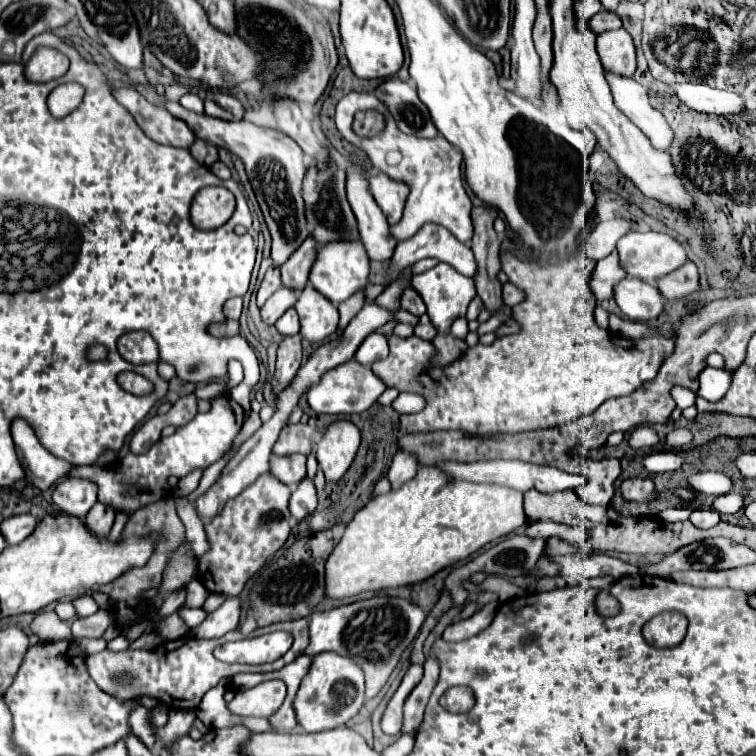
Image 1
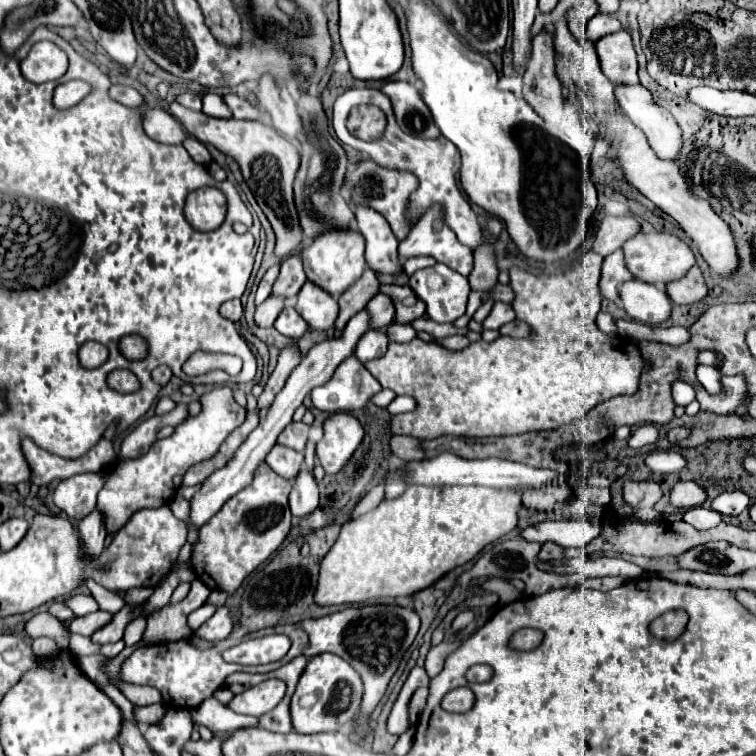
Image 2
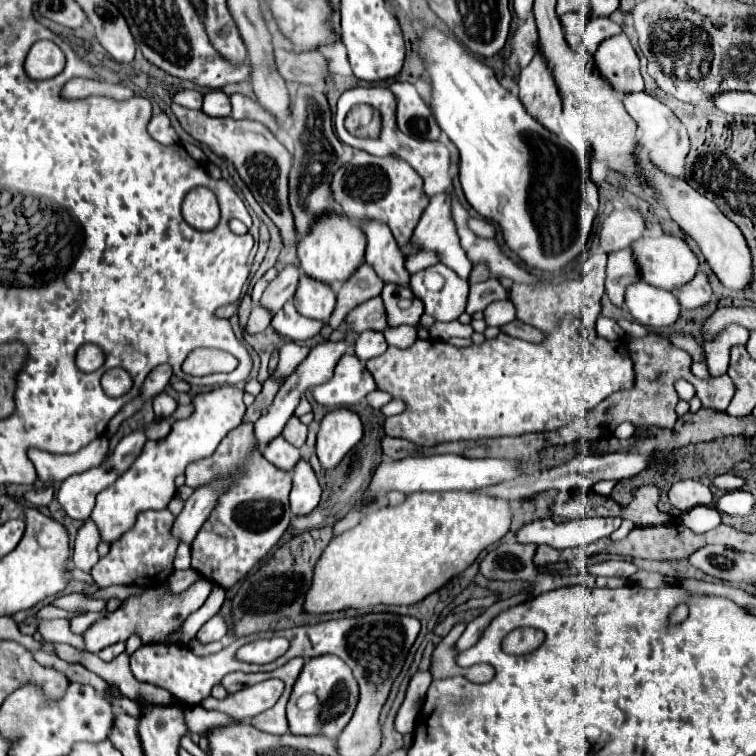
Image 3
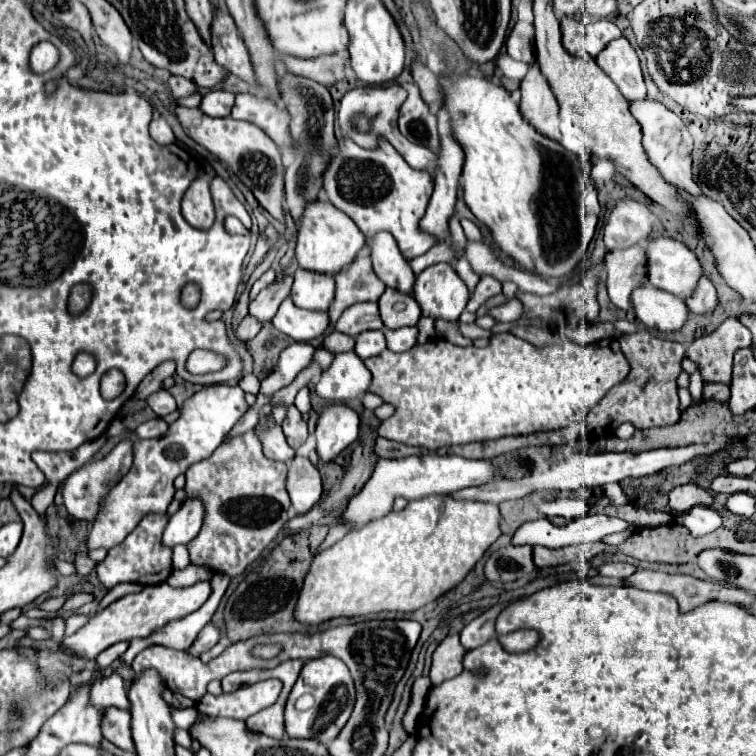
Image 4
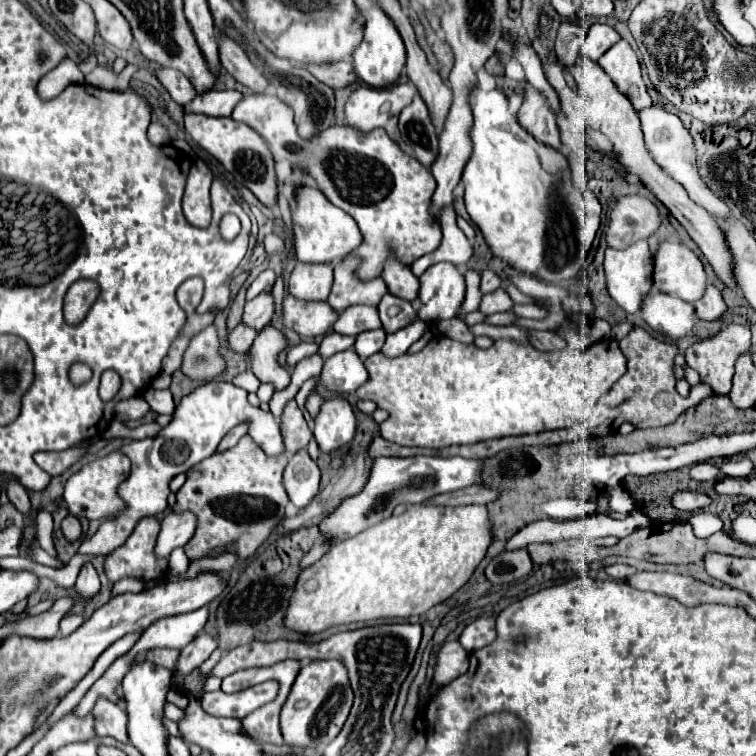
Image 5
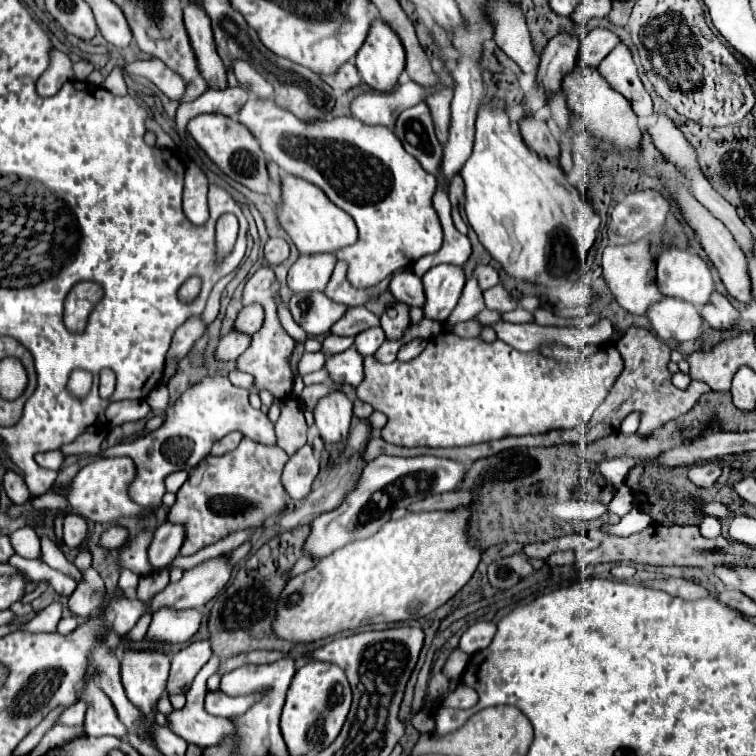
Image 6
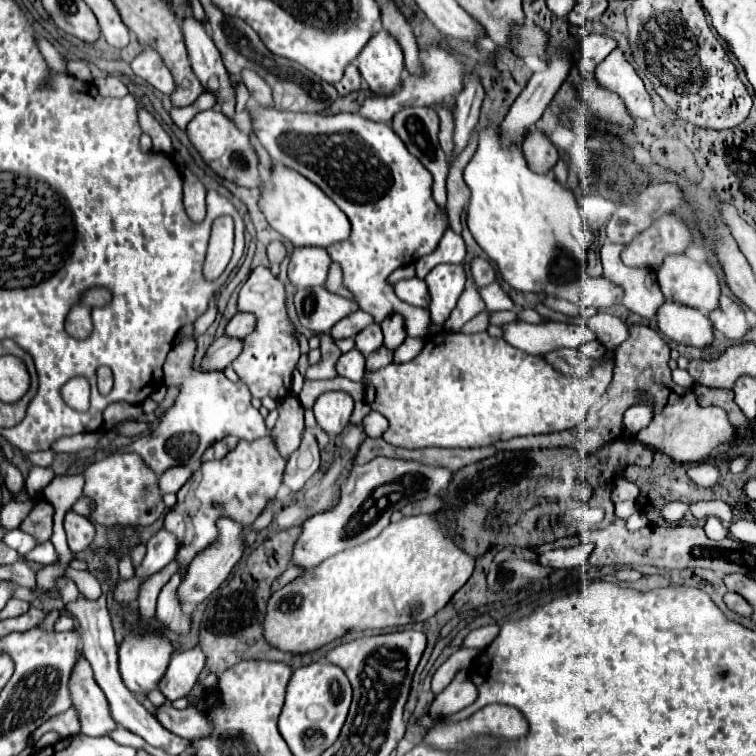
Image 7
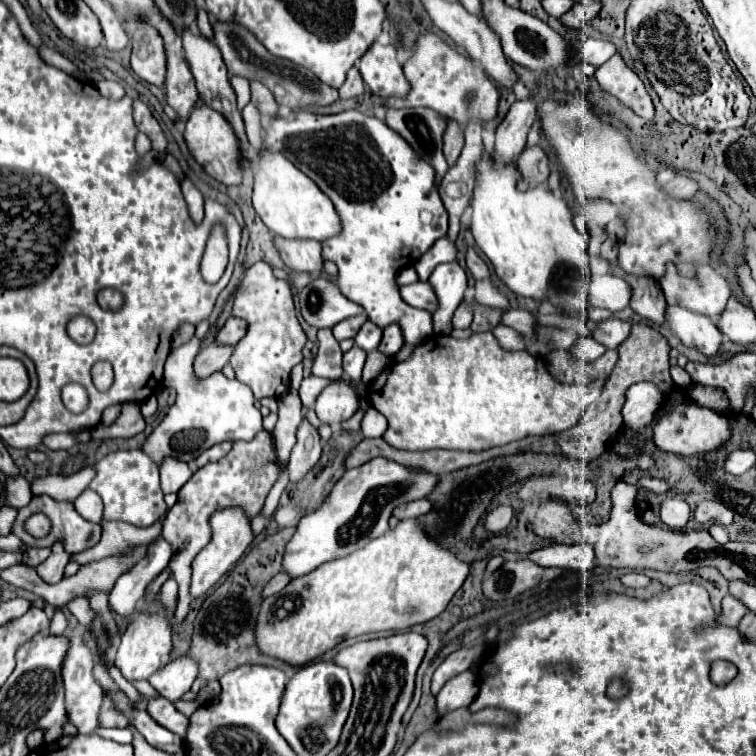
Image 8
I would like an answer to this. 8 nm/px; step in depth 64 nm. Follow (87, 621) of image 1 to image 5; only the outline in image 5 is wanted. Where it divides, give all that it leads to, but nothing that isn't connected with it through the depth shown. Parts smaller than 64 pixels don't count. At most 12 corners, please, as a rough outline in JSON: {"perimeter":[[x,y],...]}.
{"perimeter":[[76,614],[64,616],[60,622],[62,636],[72,634],[82,622]]}

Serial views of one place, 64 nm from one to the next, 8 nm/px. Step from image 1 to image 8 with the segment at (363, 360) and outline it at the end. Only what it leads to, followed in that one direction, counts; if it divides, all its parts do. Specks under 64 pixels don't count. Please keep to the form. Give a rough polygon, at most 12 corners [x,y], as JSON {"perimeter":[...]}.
{"perimeter":[[366,322],[354,338],[364,352],[376,350],[382,330]]}

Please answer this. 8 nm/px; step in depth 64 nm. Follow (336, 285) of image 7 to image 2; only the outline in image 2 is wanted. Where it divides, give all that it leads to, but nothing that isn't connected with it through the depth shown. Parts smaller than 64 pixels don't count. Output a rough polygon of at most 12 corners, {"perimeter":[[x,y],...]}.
{"perimeter":[[368,268],[348,294],[338,298],[336,328],[360,312],[378,292],[376,274]]}

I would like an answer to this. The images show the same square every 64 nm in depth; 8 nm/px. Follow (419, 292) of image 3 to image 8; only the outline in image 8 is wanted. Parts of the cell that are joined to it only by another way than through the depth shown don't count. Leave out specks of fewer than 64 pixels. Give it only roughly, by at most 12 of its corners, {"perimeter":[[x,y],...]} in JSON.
{"perimeter":[[458,262],[434,268],[428,282],[438,298],[434,332],[450,334],[464,298],[466,272]]}

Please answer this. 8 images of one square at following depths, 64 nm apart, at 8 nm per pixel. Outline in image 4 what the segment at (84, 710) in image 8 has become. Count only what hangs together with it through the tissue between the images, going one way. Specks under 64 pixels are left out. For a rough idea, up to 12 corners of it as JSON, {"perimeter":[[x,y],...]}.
{"perimeter":[[106,708],[104,738],[136,752],[132,716],[126,710]]}

